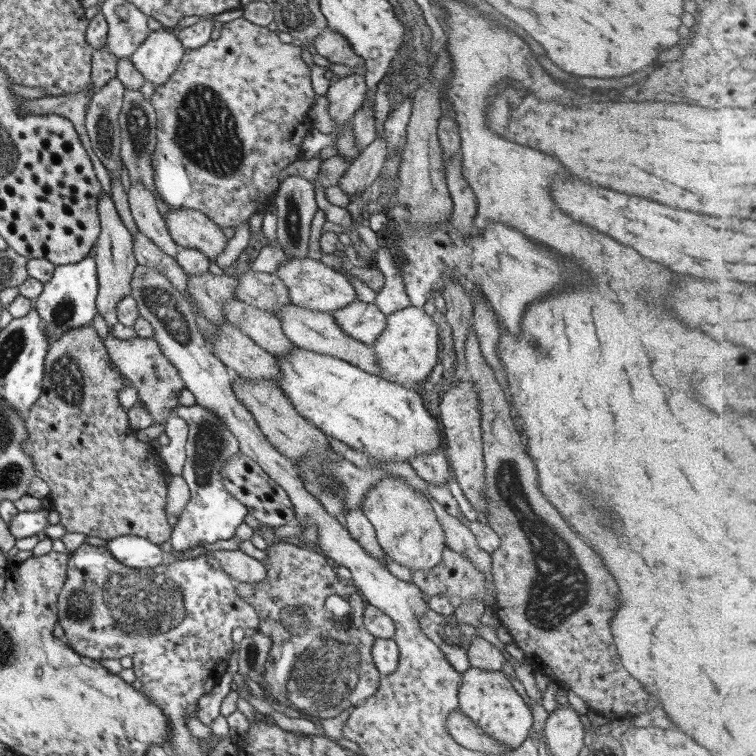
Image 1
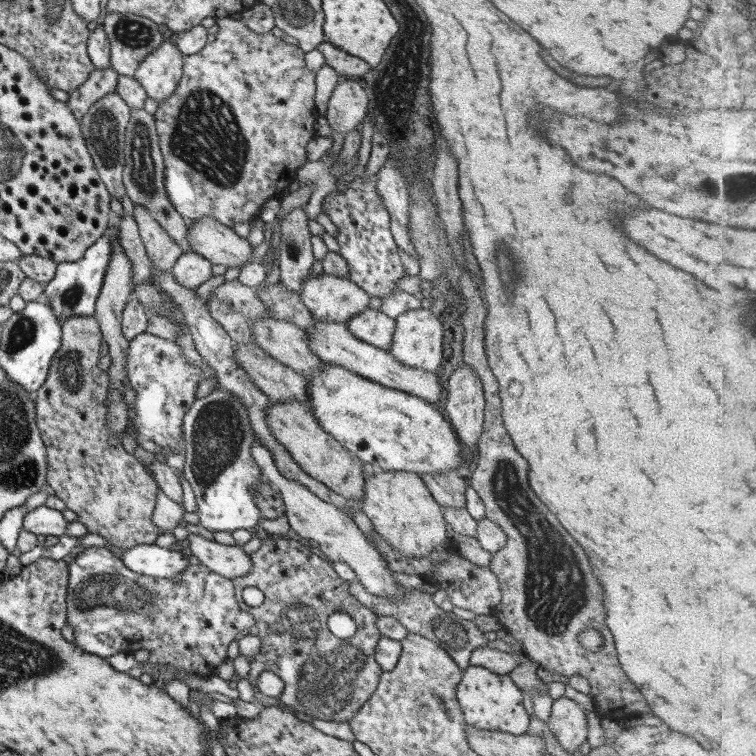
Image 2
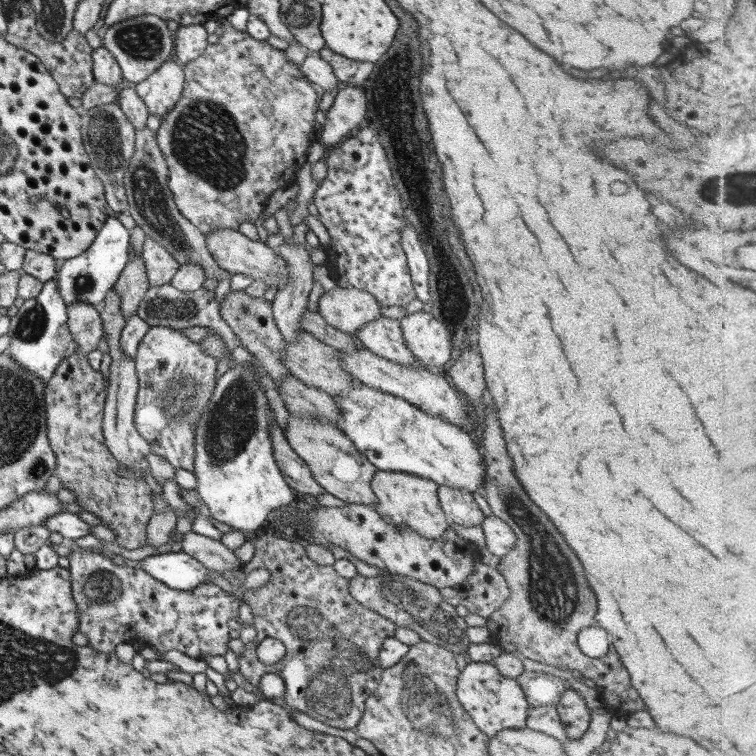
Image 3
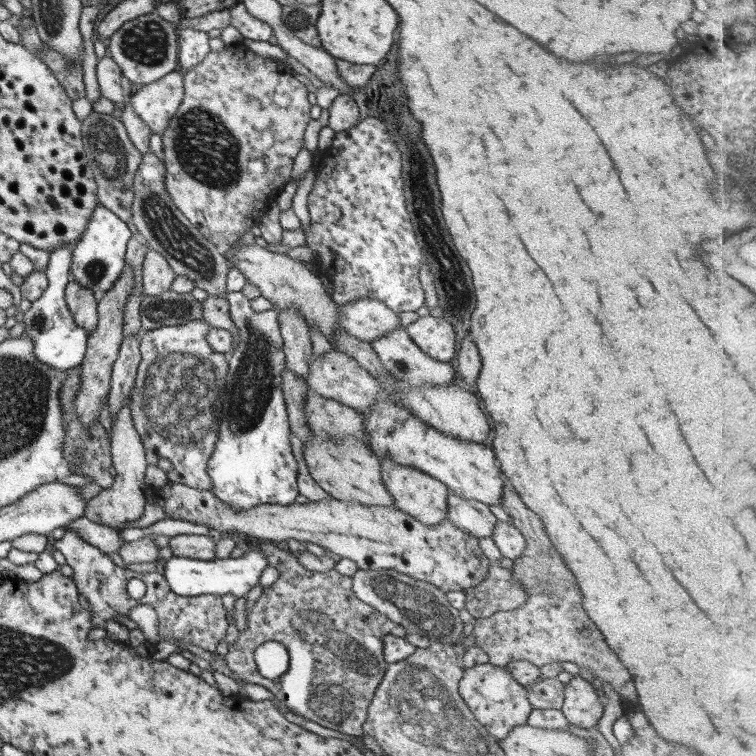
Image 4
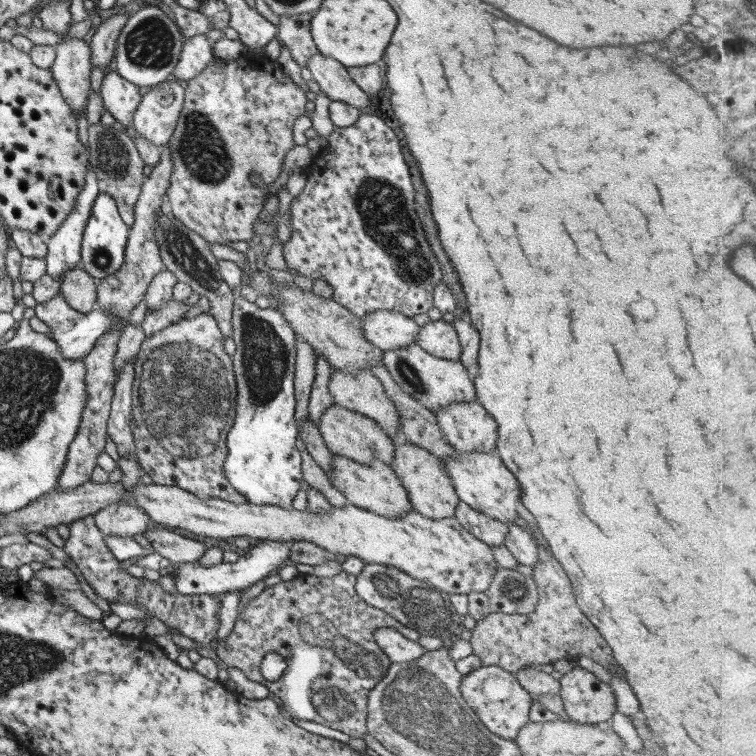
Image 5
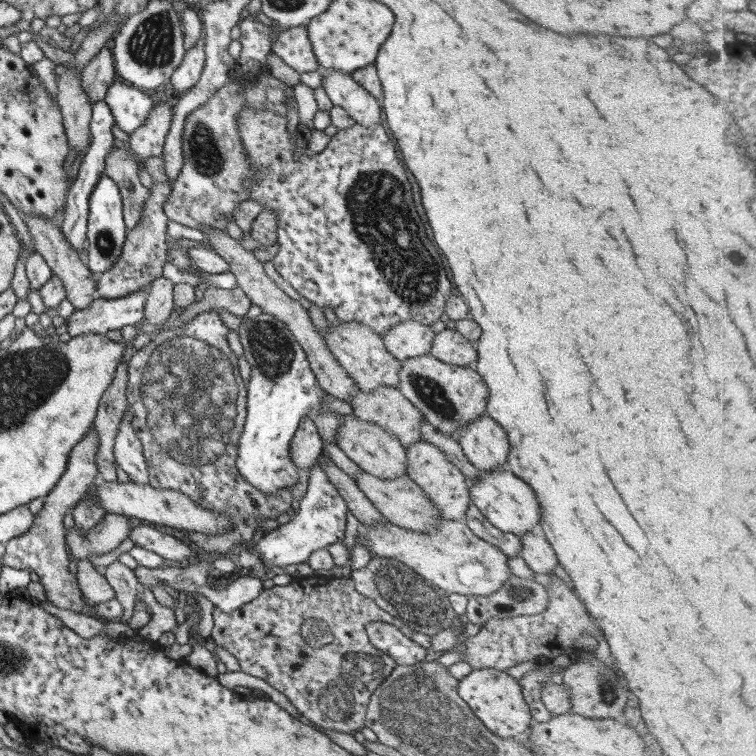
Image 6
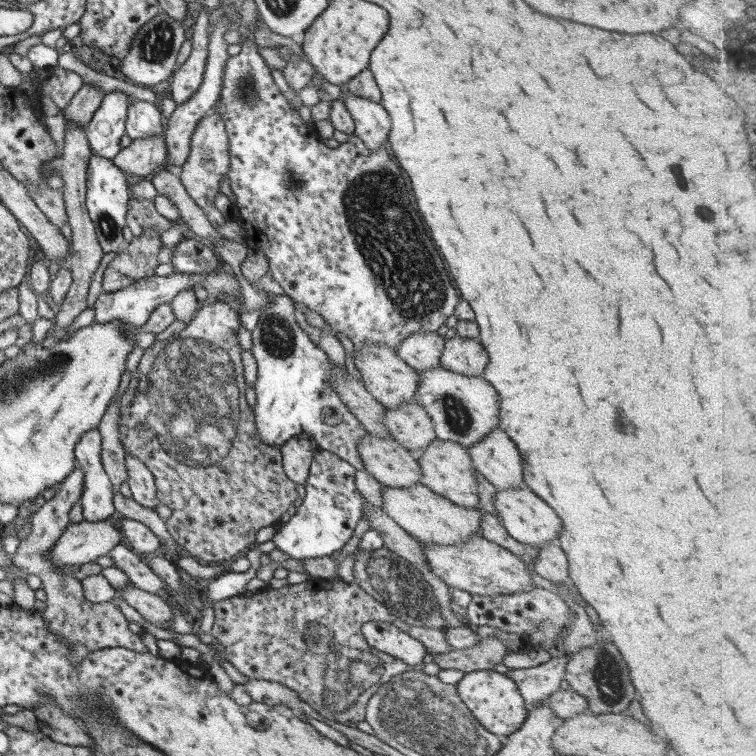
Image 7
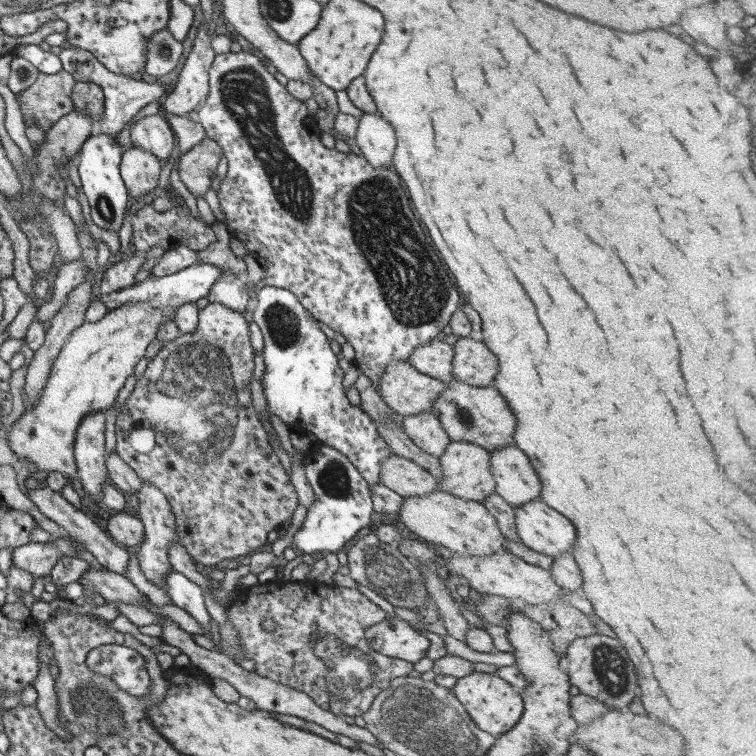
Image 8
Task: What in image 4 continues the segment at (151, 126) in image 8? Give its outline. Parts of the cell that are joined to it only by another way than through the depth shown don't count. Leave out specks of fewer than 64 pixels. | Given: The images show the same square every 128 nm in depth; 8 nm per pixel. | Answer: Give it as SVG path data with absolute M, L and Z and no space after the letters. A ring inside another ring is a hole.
M107 54L97 62L95 78L100 94L115 103L117 109L128 103L128 99L135 89L127 78L122 76L117 64Z

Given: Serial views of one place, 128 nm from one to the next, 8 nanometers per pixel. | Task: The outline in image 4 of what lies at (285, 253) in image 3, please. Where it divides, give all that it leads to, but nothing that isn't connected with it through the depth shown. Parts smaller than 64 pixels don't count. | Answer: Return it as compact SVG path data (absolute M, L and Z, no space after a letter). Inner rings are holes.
M281 308L277 311L277 324L281 334L281 349L285 365L301 381L307 380L307 367L311 355L311 341L307 332L305 318L294 308Z

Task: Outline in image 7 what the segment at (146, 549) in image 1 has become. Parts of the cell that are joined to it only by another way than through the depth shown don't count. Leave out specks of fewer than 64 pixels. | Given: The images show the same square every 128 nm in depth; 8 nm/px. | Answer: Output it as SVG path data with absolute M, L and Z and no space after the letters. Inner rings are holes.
M320 449L315 452L305 479L303 500L296 504L293 516L273 534L270 540L275 545L275 549L286 554L289 559L300 562L305 558L330 557L333 552L341 550L351 538L354 528L360 520L360 514L363 513L363 496L355 488L354 472L355 468L332 452Z

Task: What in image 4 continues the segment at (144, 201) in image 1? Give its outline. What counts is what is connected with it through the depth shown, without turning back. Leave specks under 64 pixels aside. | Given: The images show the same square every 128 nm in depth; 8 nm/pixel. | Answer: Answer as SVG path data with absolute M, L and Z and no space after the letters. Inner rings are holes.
M153 249L145 253L141 269L141 286L147 296L155 296L169 292L175 278L173 269L165 259Z

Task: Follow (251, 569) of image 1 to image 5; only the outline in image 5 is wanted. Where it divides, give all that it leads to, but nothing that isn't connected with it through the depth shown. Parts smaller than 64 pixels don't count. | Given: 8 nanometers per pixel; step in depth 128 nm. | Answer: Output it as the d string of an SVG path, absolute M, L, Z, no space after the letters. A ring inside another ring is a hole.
M169 528L143 532L153 551L171 563L195 563L206 552L201 540L183 538Z

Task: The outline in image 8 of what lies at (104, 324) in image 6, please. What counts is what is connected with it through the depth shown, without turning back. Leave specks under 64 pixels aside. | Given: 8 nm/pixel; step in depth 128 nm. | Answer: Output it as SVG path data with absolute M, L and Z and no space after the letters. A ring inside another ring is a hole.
M200 262L164 277L149 276L139 283L124 287L118 291L100 295L100 302L105 306L107 312L113 310L113 308L117 308L117 306L123 306L123 304L127 304L127 302L147 302L151 308L169 306L175 309L183 303L196 301L198 298L207 296L207 291L209 291L211 284L217 281L217 277L219 277L221 273L227 272L229 272L229 270L218 268L209 263Z

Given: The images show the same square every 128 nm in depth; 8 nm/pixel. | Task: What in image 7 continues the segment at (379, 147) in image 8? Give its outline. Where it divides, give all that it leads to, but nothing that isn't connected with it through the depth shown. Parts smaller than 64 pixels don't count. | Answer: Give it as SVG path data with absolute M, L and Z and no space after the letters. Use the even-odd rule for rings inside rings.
M340 85L340 87L343 87L340 102L353 120L353 133L371 150L377 149L379 145L386 145L387 147L391 122L389 122L389 116L383 106L371 100L354 96L343 85Z

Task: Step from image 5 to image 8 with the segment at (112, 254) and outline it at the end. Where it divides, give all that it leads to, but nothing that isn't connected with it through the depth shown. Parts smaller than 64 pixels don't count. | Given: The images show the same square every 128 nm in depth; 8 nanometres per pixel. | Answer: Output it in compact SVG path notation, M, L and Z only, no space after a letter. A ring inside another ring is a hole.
M93 132L87 137L87 140L80 146L80 150L75 158L79 159L77 166L77 176L81 184L81 192L85 194L87 204L89 205L89 218L95 226L101 230L113 230L116 232L122 226L125 220L125 208L127 208L127 188L119 175L119 161L121 151L117 142L107 134Z

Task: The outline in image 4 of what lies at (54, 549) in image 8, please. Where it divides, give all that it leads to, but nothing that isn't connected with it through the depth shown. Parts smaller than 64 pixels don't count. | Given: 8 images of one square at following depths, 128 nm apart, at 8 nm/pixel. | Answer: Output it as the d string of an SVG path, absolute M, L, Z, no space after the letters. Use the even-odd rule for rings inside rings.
M129 396L123 399L123 405L115 413L115 417L110 420L110 459L111 471L113 473L113 484L105 490L99 491L96 496L87 501L83 507L84 518L96 522L103 526L111 527L115 530L124 530L125 522L136 521L143 513L145 496L141 492L145 484L143 483L143 473L146 466L145 455L141 439L137 435L135 427L131 424L131 411L127 407Z

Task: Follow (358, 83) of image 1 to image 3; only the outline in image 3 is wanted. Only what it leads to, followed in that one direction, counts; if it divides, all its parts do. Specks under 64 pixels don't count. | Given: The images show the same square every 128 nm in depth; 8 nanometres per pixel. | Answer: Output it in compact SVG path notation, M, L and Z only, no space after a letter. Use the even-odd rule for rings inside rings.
M340 85L336 94L322 125L320 140L326 151L355 126L364 123L366 107L363 91L355 85Z

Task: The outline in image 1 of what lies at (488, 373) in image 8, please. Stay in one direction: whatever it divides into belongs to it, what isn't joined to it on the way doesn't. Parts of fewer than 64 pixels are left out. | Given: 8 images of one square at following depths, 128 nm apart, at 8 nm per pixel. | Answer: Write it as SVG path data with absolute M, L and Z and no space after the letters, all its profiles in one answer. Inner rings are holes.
M413 306L395 310L384 318L383 331L370 344L377 360L377 368L381 370L379 377L403 387L423 382L437 362L438 328L435 320L427 316L421 307Z

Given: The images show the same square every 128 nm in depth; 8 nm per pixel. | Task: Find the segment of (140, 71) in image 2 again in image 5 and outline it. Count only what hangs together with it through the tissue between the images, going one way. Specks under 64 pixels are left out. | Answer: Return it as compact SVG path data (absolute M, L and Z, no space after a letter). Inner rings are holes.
M171 77L142 91L130 121L131 129L161 148L173 132L183 102L184 85Z

